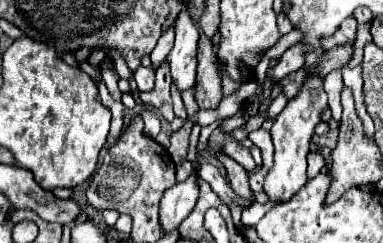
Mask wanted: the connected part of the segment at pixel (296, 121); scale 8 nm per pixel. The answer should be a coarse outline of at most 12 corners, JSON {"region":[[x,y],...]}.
{"region":[[310,77],[270,133],[264,193],[286,203],[308,181],[306,155],[328,97]]}

